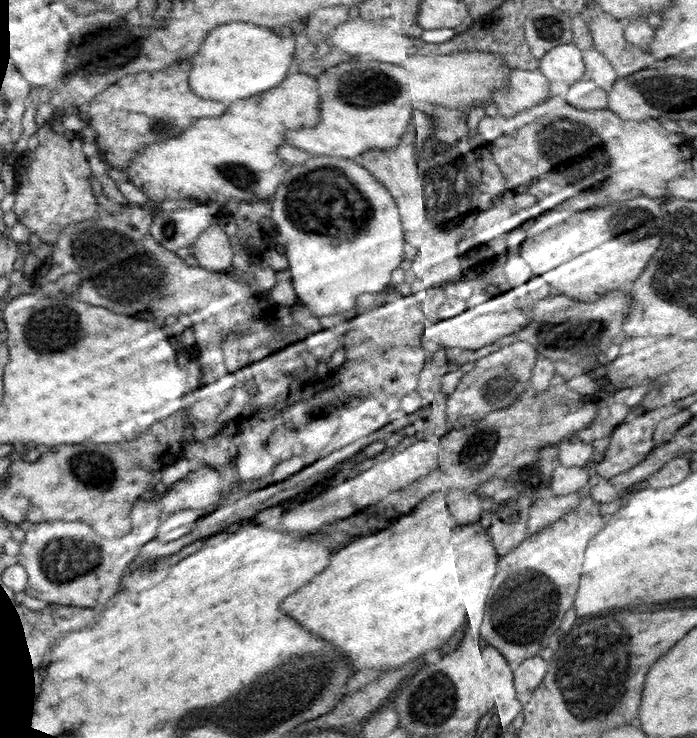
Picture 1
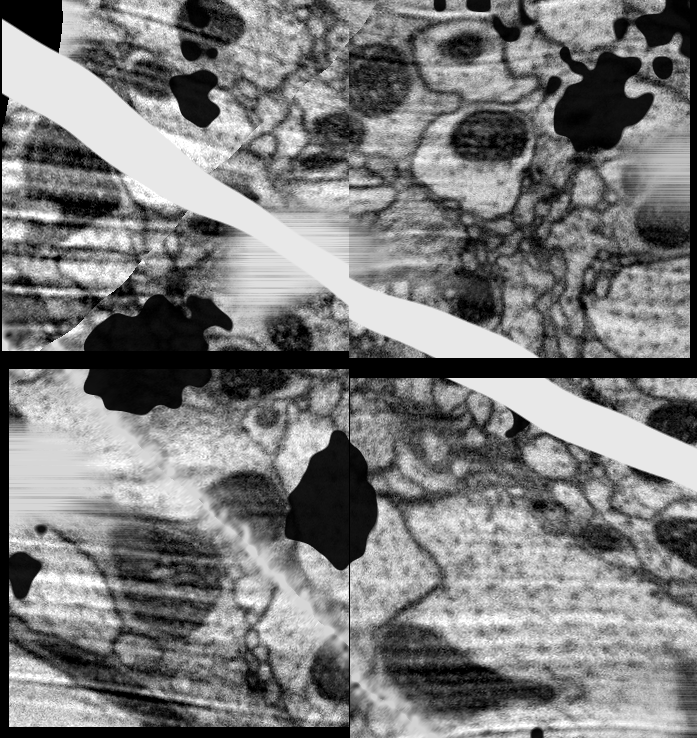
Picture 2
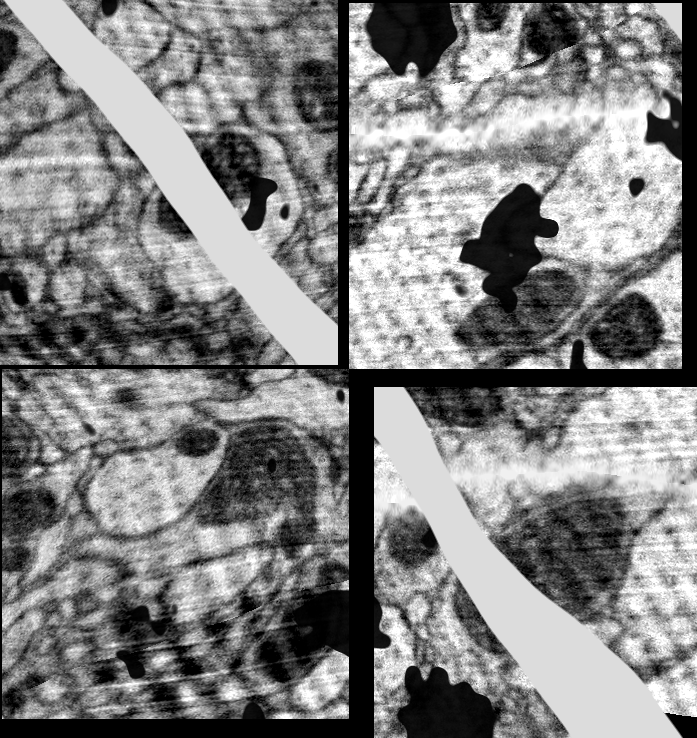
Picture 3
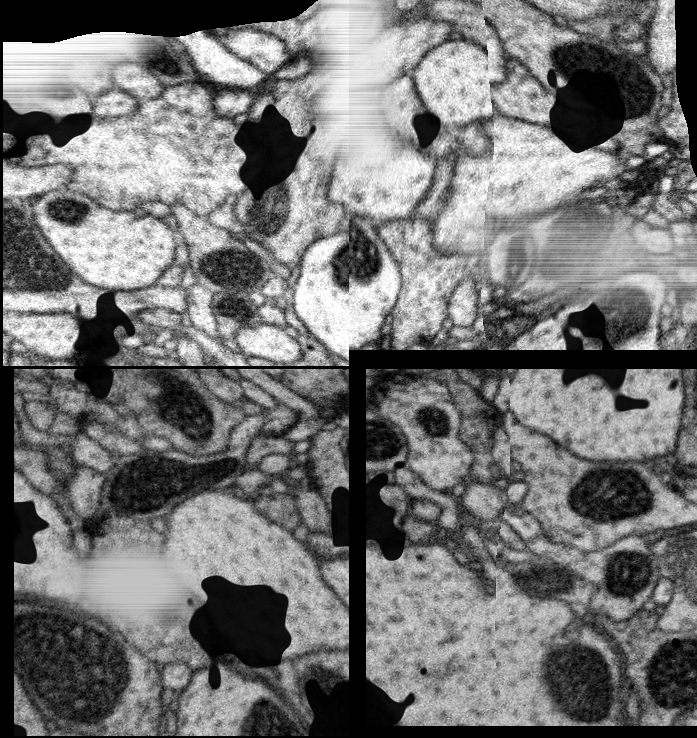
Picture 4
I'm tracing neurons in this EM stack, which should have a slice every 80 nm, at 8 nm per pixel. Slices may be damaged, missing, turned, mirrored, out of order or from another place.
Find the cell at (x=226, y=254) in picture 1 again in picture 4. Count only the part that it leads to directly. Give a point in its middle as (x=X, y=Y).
(x=463, y=307)

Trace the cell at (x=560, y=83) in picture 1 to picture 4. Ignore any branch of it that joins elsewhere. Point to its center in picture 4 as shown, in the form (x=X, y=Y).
(x=134, y=79)

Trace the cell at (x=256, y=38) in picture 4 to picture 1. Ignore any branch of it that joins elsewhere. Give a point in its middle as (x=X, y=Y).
(x=433, y=12)

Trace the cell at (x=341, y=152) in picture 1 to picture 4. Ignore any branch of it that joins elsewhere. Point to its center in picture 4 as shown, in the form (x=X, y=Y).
(x=372, y=174)

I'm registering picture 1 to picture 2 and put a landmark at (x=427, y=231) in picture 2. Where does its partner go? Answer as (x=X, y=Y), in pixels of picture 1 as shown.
(x=382, y=332)

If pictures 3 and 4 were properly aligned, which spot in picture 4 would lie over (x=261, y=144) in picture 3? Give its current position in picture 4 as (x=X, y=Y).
(x=325, y=254)

